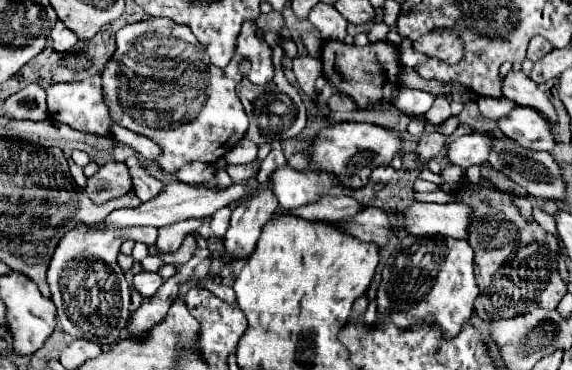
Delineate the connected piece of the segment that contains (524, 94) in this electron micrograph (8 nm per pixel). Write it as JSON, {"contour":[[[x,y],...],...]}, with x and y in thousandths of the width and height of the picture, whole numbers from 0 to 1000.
{"contour":[[[892,189],[881,211],[878,227],[878,249],[885,265],[892,265],[895,276],[909,281],[909,286],[930,286],[937,297],[944,297],[965,335],[972,335],[972,297],[965,286],[965,276],[958,270],[958,259],[941,238],[937,222],[930,222],[923,205],[916,205],[913,195],[899,195]]]}

